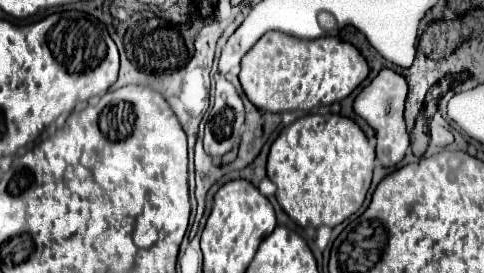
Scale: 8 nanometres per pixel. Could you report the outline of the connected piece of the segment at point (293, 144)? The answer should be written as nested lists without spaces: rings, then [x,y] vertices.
[[[308,113],[307,116],[297,118],[293,124],[285,126],[279,138],[273,142],[269,158],[267,158],[267,176],[277,186],[277,202],[287,212],[287,216],[303,228],[319,228],[319,226],[337,226],[355,214],[365,194],[371,186],[373,166],[376,159],[376,138],[368,138],[363,130],[351,120],[340,114]]]

